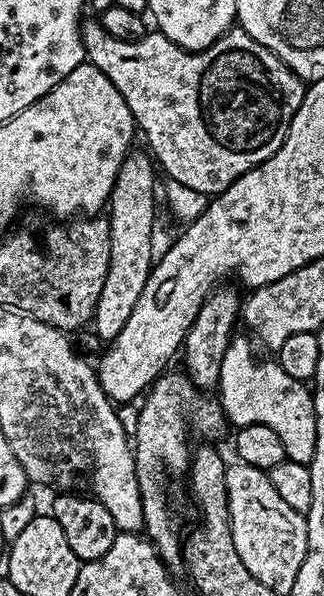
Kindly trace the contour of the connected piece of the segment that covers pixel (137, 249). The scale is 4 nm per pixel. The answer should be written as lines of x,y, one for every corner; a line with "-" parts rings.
129,152
122,167
118,167
118,175
114,179
112,196
108,198
106,216
110,227
110,267
106,273
106,283
96,304
94,326
96,333
111,343
126,327
126,319
130,319
130,311
134,311
134,303
138,303
138,295
142,295
142,287
146,287
146,279
152,273
154,253
152,257
152,232
156,229
156,173
157,166
147,152

